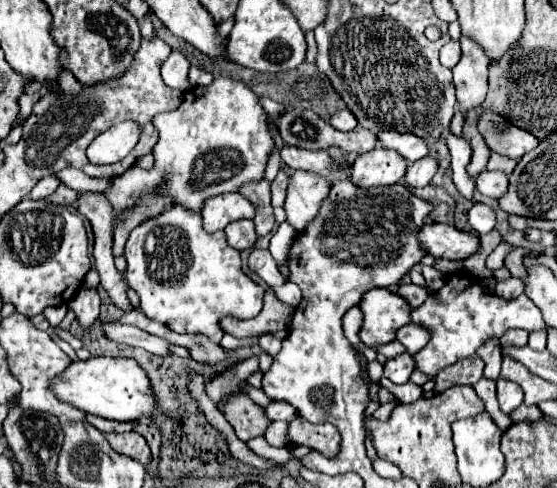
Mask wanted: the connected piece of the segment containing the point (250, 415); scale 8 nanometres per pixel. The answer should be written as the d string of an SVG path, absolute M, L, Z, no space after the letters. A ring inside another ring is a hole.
M239 393L237 397L233 395L233 401L225 399L221 411L223 411L225 419L233 425L233 429L241 441L249 441L253 437L263 437L267 427L271 425L263 407L253 403L243 393Z

